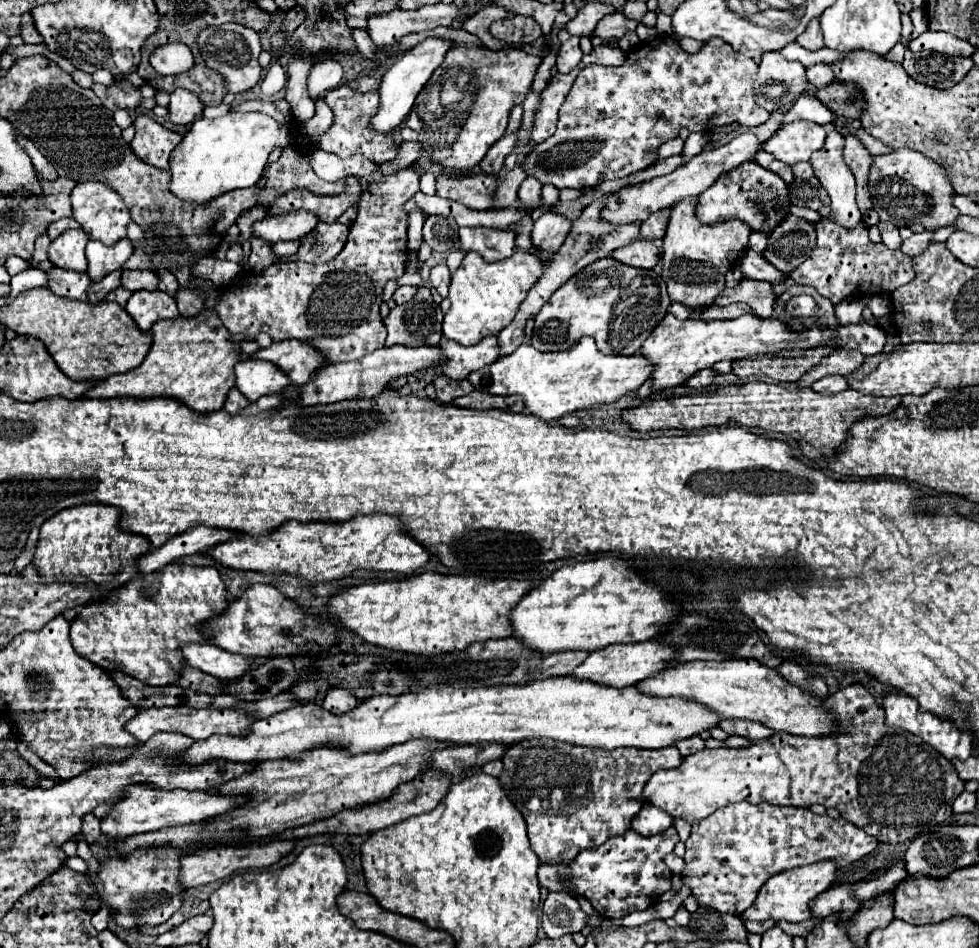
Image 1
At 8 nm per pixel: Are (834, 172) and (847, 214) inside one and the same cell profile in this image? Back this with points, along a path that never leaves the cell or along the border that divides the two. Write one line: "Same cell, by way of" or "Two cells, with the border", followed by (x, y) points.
Same cell, by way of (840, 194)

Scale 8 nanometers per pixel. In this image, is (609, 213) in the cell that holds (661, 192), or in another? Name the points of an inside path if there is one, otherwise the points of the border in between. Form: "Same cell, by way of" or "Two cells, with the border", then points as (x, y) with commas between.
Same cell, by way of (656, 199), (637, 209)

